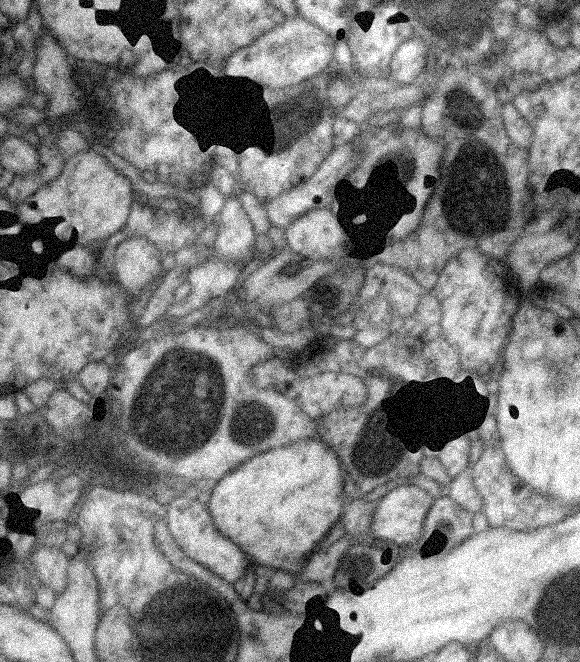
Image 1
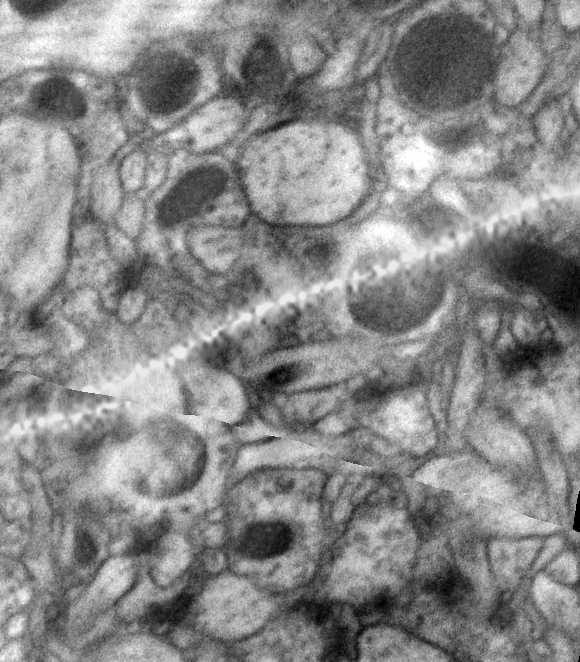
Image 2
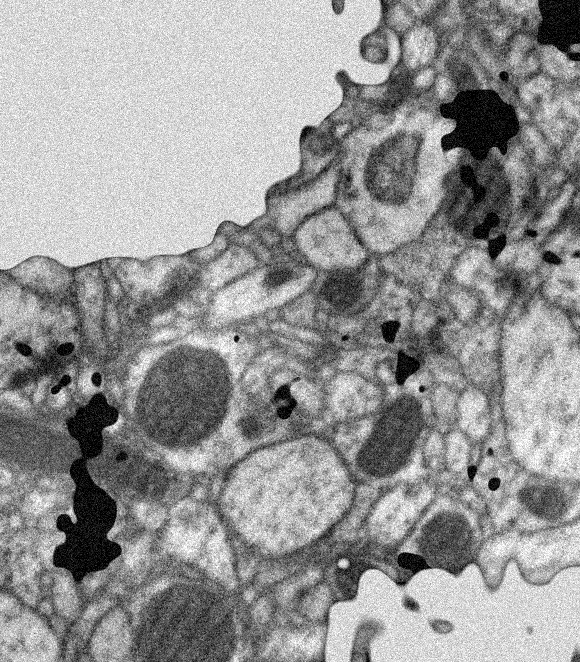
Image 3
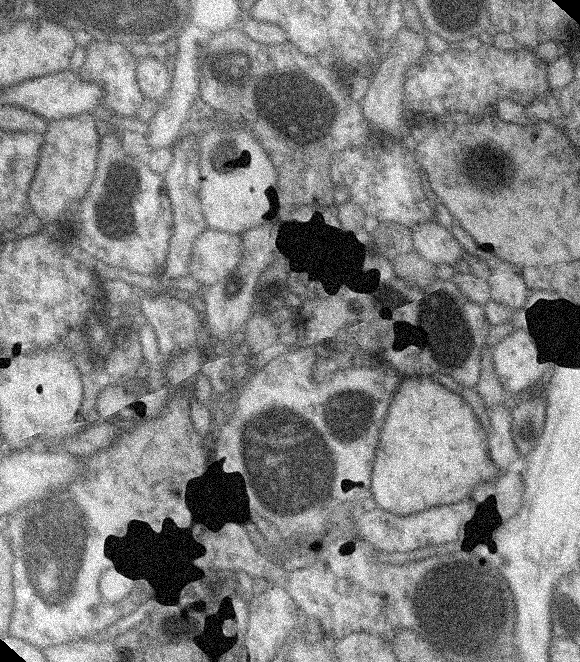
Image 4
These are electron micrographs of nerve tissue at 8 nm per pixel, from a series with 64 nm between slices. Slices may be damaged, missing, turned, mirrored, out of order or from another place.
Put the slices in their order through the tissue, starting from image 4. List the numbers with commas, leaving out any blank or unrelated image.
4, 1, 3, 2

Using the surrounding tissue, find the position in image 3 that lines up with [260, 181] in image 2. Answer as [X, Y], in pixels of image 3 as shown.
[331, 473]

